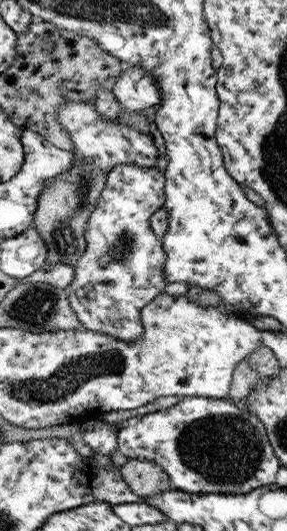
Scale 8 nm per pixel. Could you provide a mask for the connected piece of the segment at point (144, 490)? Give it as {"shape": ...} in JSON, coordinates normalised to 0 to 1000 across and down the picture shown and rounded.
{"shape":[[[449,864],[418,881],[432,904],[467,928],[533,934],[603,919],[585,891],[533,868]]]}

